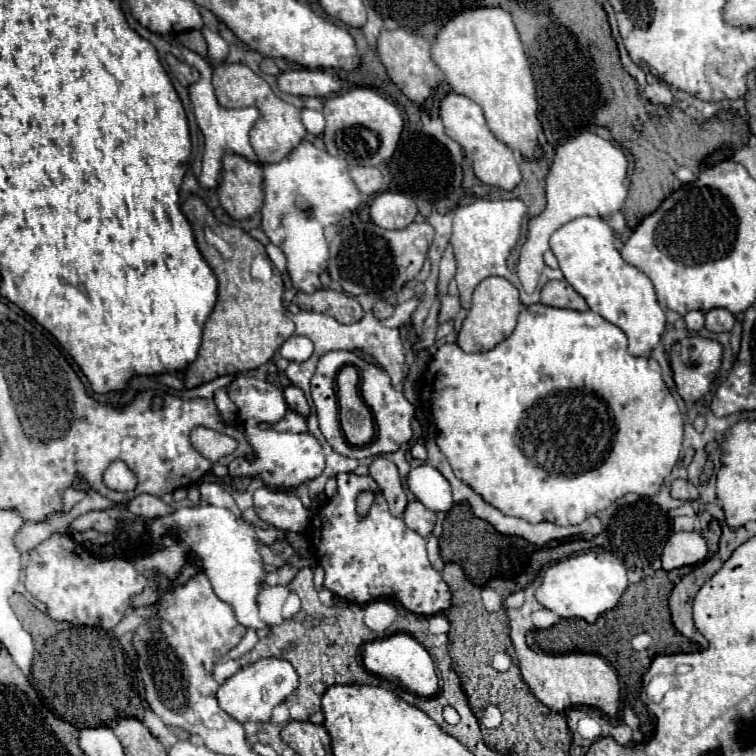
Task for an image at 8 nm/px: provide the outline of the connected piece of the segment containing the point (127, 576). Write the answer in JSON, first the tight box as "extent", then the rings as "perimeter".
{"extent":[26,532,146,630],"perimeter":[[[56,532],[42,544],[32,550],[30,564],[26,566],[26,590],[40,602],[46,604],[46,614],[60,622],[70,622],[76,626],[98,626],[104,630],[112,630],[120,618],[130,610],[130,598],[140,594],[146,588],[146,578],[138,574],[126,558],[104,560],[97,558],[76,542],[70,535]]]}

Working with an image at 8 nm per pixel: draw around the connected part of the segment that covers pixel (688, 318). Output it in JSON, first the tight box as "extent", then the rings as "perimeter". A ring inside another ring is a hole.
{"extent":[684,310,704,336],"perimeter":[[[700,310],[688,312],[684,316],[684,322],[686,322],[686,330],[694,336],[694,334],[698,334],[704,328],[704,312],[700,312]]]}

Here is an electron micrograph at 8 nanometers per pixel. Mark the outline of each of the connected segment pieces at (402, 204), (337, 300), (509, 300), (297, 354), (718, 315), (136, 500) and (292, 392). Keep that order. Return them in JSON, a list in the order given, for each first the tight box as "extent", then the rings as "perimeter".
[{"extent":[370,192,416,230],"perimeter":[[[380,192],[370,204],[370,218],[380,228],[400,230],[414,222],[416,202],[402,192]]]},{"extent":[294,290,364,324],"perimeter":[[[318,290],[312,294],[298,292],[294,302],[300,306],[300,310],[322,312],[334,316],[342,324],[354,324],[364,316],[364,310],[354,296],[346,296],[336,290]]]},{"extent":[458,276,522,352],"perimeter":[[[490,276],[482,280],[482,284],[478,284],[478,288],[472,294],[472,308],[458,332],[458,346],[464,352],[486,352],[498,346],[514,332],[520,310],[522,302],[518,298],[518,290],[514,284],[510,284],[506,278],[500,276]]]},{"extent":[280,336,312,362],"perimeter":[[[290,336],[282,348],[280,348],[282,358],[290,360],[290,362],[304,362],[312,356],[312,342],[306,336]]]},{"extent":[706,308,734,334],"perimeter":[[[716,308],[706,312],[706,330],[720,334],[720,332],[730,332],[734,326],[734,314],[724,310],[724,308]]]},{"extent":[126,494,176,520],"perimeter":[[[140,494],[140,496],[134,496],[126,504],[126,510],[134,516],[144,518],[144,520],[152,520],[152,518],[166,516],[166,514],[174,512],[176,508],[170,506],[168,502],[164,502],[162,498],[156,498],[156,496],[150,496],[150,494]]]},{"extent":[284,386,310,416],"perimeter":[[[288,386],[284,390],[284,398],[286,398],[286,404],[288,404],[290,410],[294,410],[294,412],[298,412],[302,416],[308,416],[310,414],[310,406],[308,406],[308,402],[304,398],[304,392],[300,388]]]}]

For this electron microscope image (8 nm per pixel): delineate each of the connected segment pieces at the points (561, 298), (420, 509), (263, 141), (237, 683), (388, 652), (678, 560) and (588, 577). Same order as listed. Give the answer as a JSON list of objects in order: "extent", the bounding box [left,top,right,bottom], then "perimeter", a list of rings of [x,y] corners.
[{"extent":[542,280,588,312],"perimeter":[[[552,280],[542,288],[542,304],[556,306],[556,308],[570,308],[578,312],[586,312],[588,304],[586,300],[566,282],[566,280]]]},{"extent":[402,500,436,538],"perimeter":[[[414,500],[414,502],[408,502],[408,506],[406,506],[404,514],[402,514],[402,520],[406,522],[408,528],[416,530],[422,538],[426,538],[434,530],[436,512],[430,512],[422,502]]]},{"extent":[214,64,306,164],"perimeter":[[[214,64],[214,88],[218,102],[226,108],[242,108],[242,106],[254,106],[260,110],[260,120],[252,128],[252,148],[258,156],[260,164],[272,164],[288,156],[306,136],[306,128],[300,120],[300,110],[292,104],[286,104],[280,100],[272,88],[256,76],[248,66],[244,64]]]},{"extent":[218,658,298,722],"perimeter":[[[262,658],[254,664],[240,668],[230,676],[218,690],[218,704],[238,722],[268,722],[272,708],[282,704],[298,688],[298,674],[288,660],[280,658]]]},{"extent":[362,632,440,696],"perimeter":[[[397,632],[381,640],[366,642],[362,648],[362,662],[366,670],[380,674],[383,678],[398,680],[405,688],[420,696],[434,696],[440,688],[434,660],[426,652],[426,648],[409,634]]]},{"extent":[662,532,708,570],"perimeter":[[[676,532],[664,546],[662,568],[676,570],[682,566],[702,564],[708,556],[708,544],[700,532]]]},{"extent":[536,552,628,624],"perimeter":[[[584,552],[554,562],[546,570],[542,584],[536,590],[536,600],[560,618],[582,618],[588,624],[594,624],[600,614],[612,610],[618,604],[626,588],[628,588],[628,578],[626,578],[626,568],[622,564],[614,564],[596,552]]]}]

